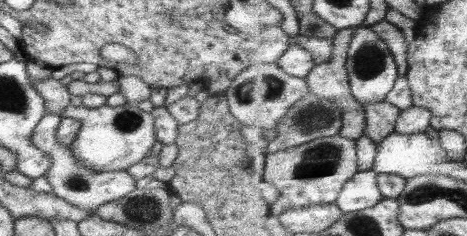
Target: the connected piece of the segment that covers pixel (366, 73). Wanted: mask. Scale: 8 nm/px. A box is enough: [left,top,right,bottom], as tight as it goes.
[347,25,401,106]

